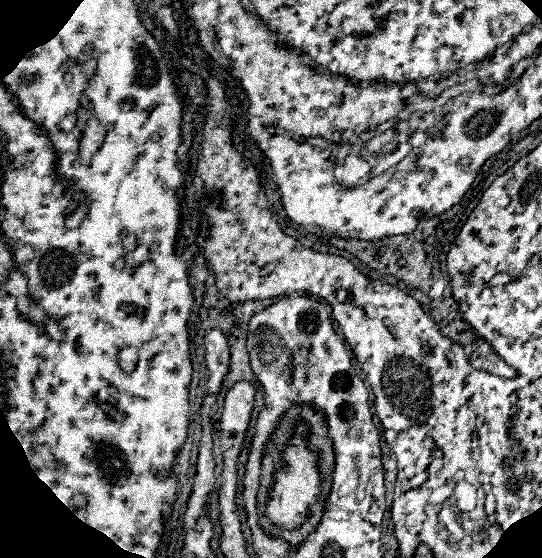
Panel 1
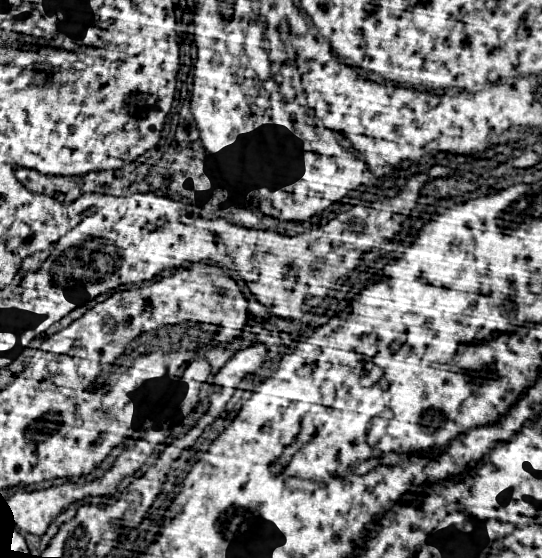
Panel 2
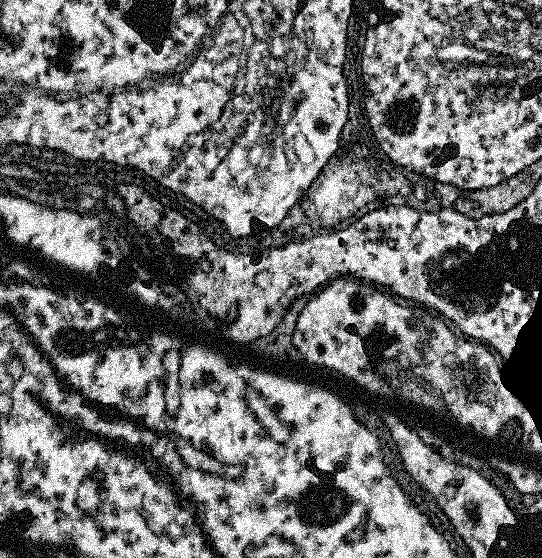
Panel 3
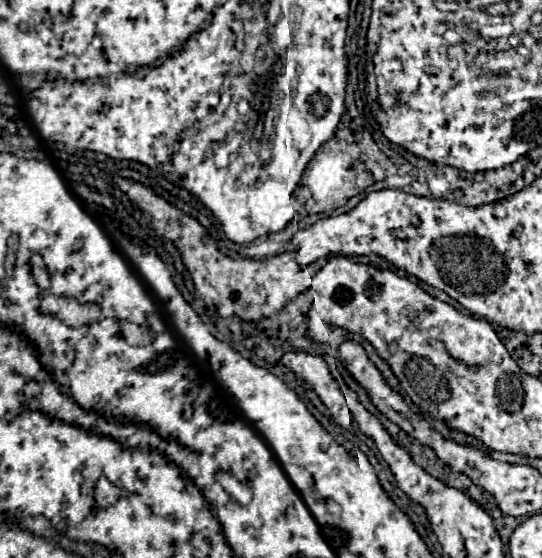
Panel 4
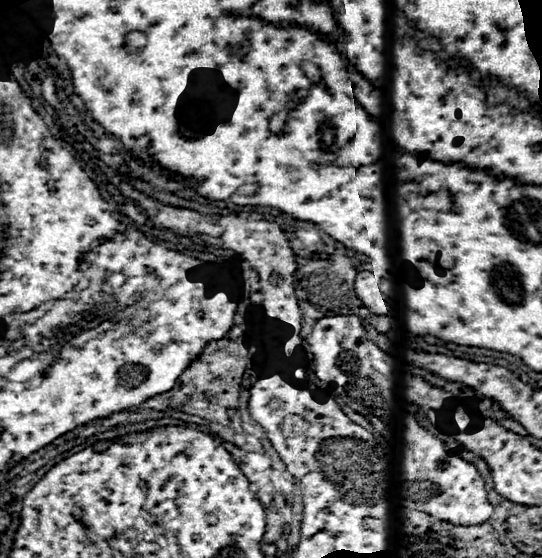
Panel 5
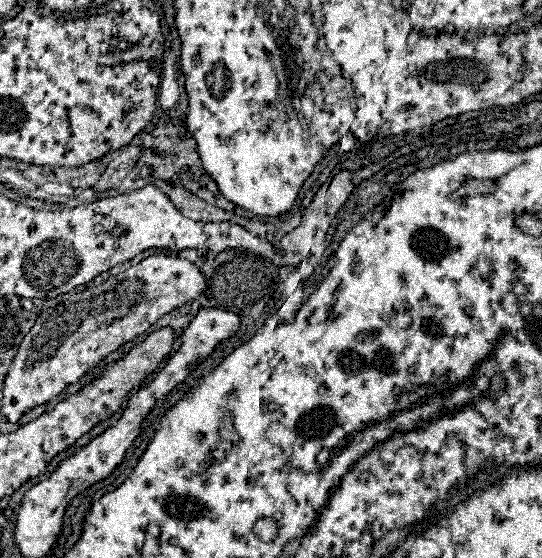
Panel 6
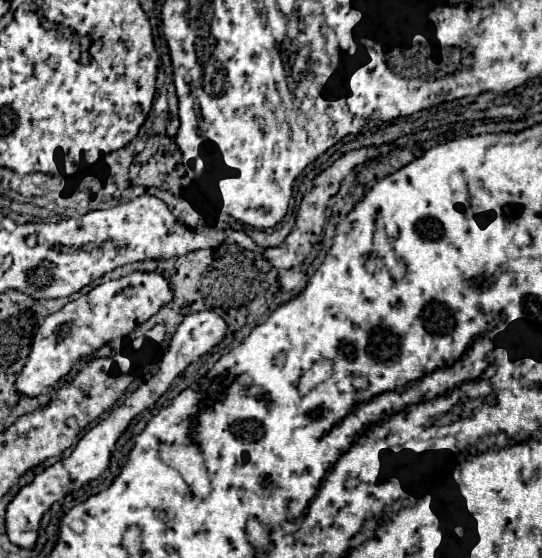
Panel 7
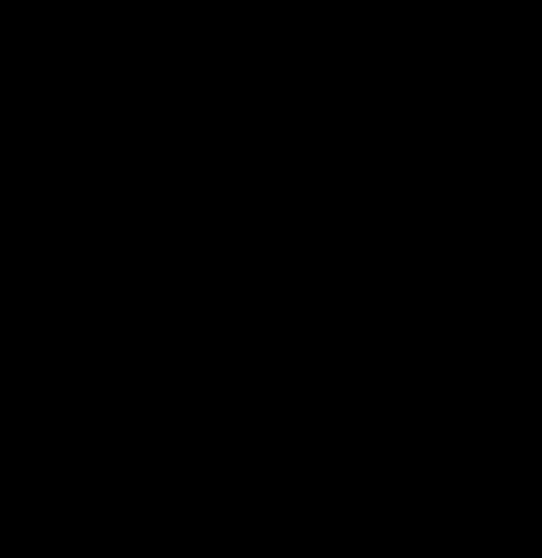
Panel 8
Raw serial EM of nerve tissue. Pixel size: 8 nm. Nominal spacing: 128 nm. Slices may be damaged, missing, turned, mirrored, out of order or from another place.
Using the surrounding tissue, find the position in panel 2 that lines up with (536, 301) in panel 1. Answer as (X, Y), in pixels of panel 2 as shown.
(66, 108)

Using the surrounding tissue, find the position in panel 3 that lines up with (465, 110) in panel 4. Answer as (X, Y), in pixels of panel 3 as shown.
(467, 128)

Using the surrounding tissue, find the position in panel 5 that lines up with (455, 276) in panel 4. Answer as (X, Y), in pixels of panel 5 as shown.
(359, 446)

